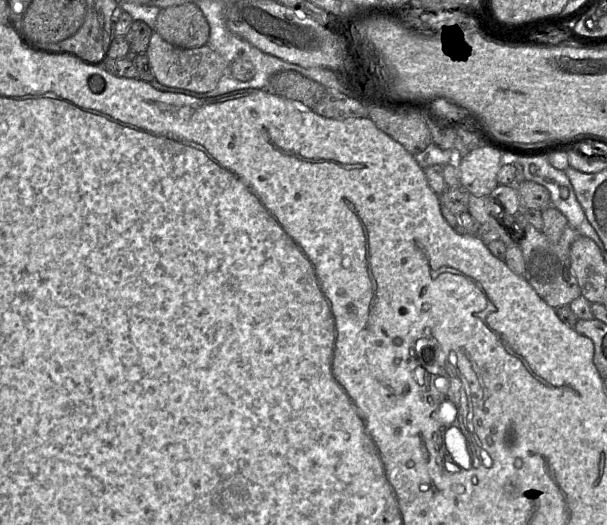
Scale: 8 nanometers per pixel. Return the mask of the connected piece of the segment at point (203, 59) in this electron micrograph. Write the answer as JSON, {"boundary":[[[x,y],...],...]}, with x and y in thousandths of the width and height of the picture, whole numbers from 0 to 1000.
{"boundary":[[[255,59],[247,72],[241,105],[255,150],[262,158],[323,177],[346,175],[354,170],[372,131],[369,112],[344,86],[339,84],[328,91],[295,91],[273,80]]]}

